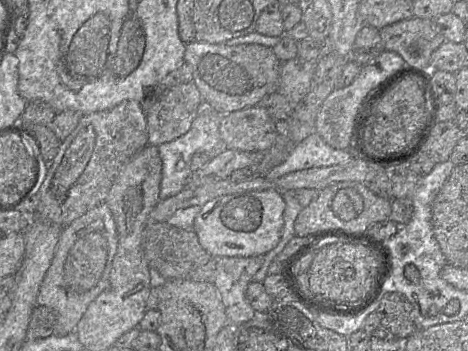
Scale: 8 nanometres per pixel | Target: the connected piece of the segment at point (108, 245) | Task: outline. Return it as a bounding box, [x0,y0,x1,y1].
[37,202,117,335]

